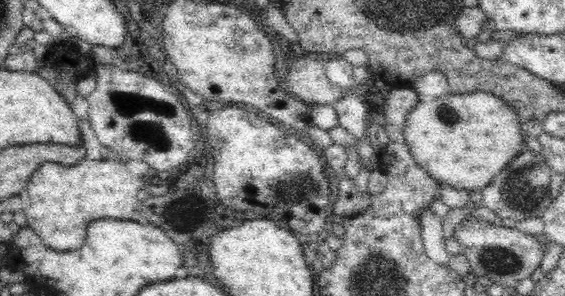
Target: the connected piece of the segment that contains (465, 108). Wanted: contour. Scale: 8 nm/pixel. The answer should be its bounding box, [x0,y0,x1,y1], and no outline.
[405,92,526,192]

